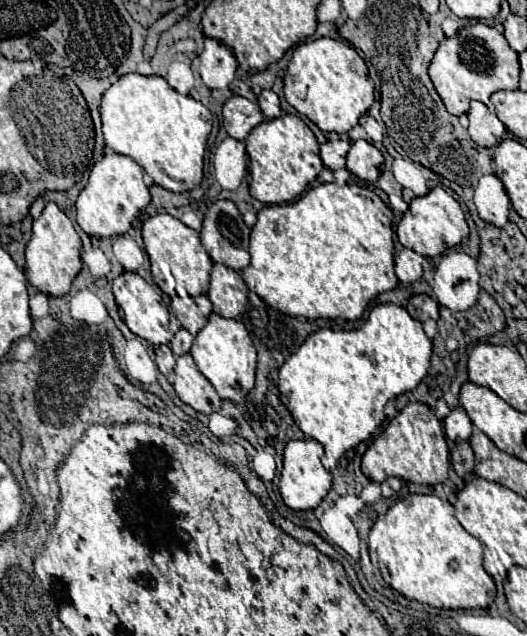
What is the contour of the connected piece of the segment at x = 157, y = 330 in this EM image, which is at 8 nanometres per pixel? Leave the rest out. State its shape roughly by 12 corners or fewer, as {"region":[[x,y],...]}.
{"region":[[138,273],[112,289],[124,323],[152,345],[172,341],[168,307]]}

